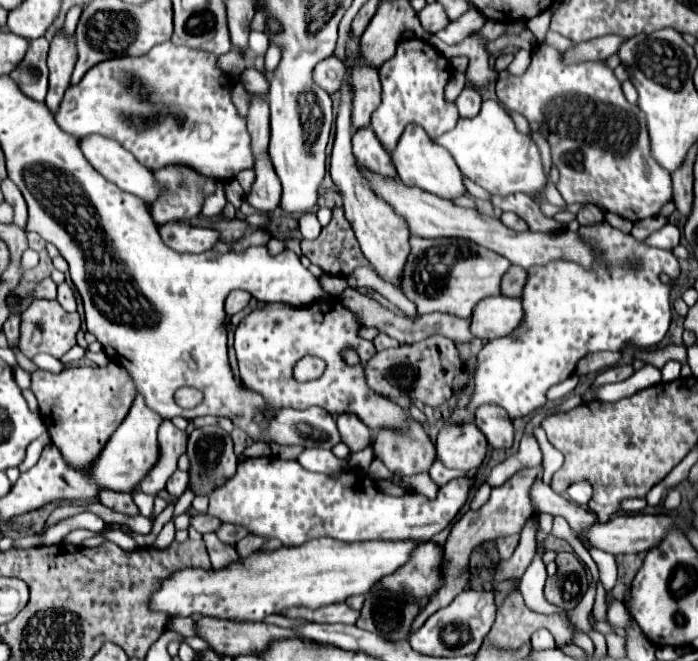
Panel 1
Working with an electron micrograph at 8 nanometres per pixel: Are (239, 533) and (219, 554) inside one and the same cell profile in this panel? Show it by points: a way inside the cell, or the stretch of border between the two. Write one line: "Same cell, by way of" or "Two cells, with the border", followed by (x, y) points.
Two cells, with the border (216, 533), (216, 536), (225, 545), (227, 545), (227, 547), (234, 547)

